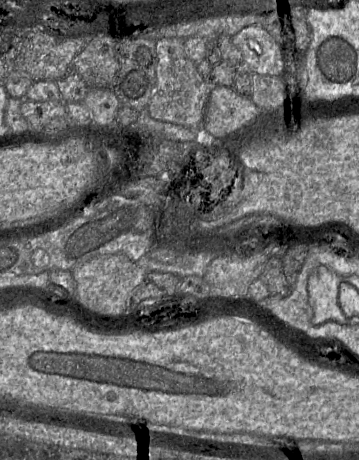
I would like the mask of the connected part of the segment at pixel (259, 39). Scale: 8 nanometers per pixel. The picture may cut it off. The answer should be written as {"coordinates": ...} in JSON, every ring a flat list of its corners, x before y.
{"coordinates":[[247,26,231,40,240,50,248,71,280,78,281,49,261,26]]}

